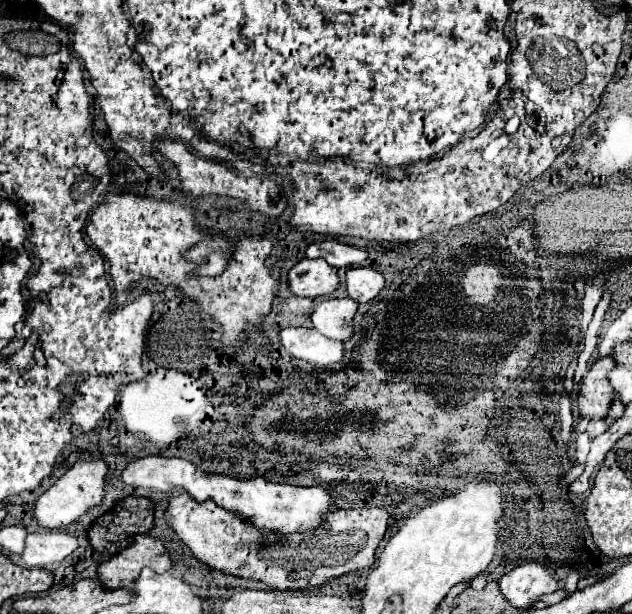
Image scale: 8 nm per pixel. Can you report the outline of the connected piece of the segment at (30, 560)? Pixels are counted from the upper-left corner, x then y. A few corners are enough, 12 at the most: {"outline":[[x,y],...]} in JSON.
{"outline":[[64,532],[26,536],[20,560],[28,568],[62,562],[78,540]]}

